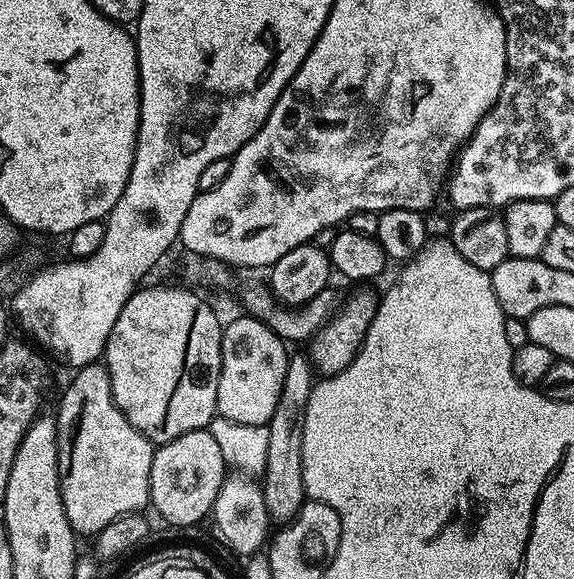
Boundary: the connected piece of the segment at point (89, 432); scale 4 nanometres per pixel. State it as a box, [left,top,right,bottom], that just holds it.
[57,363,155,534]

